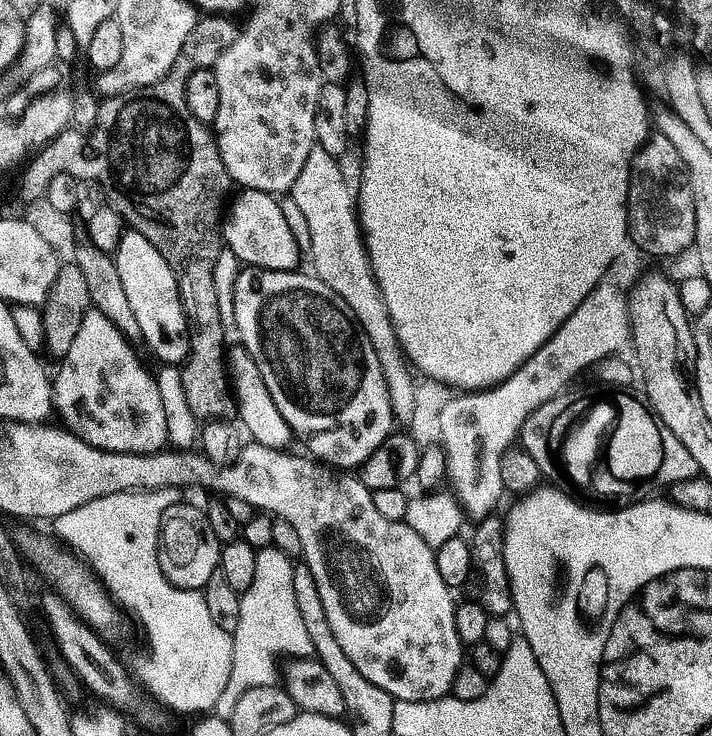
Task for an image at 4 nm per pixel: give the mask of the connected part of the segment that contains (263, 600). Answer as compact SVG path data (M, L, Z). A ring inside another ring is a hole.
M267 546L257 551L256 561L254 586L243 593L241 622L232 641L234 666L230 682L226 682L226 690L222 690L222 698L218 698L214 709L215 715L221 718L231 715L242 694L255 688L269 687L271 680L268 679L276 672L279 656L308 658L313 655L310 634L302 622L302 614L298 614L298 602L294 598L294 560L282 550Z

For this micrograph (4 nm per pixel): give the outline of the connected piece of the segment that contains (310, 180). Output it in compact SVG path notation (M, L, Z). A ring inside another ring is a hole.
M319 146L315 147L292 188L290 200L296 203L308 227L314 273L323 284L330 286L330 290L334 290L334 294L338 294L338 298L342 298L346 306L350 306L356 321L362 330L366 330L381 363L389 366L401 347L376 275L372 272L372 263L368 261L368 249L358 217L358 200L353 185L341 168L341 161Z

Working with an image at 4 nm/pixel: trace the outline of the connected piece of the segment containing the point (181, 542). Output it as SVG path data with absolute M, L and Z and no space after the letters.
M177 502L166 510L160 527L160 575L178 590L199 592L206 588L210 578L220 571L222 546L210 526L203 507Z

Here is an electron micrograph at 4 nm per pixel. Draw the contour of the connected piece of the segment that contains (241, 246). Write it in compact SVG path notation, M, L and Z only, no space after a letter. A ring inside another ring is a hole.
M258 190L241 191L241 196L232 204L228 221L222 229L223 243L233 252L241 265L261 268L266 271L297 271L300 264L300 244L292 233L292 224L280 209L281 201L270 193Z

